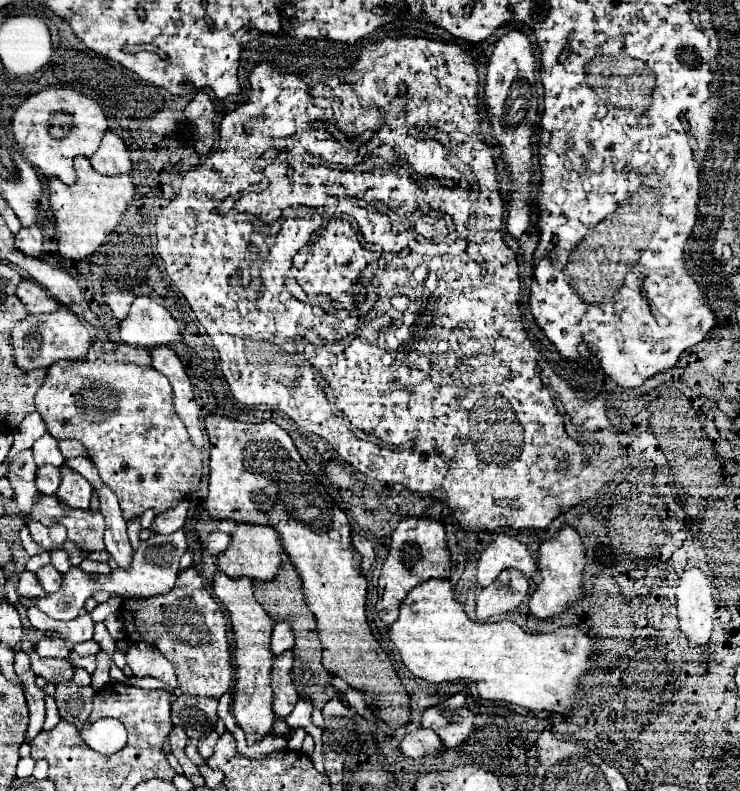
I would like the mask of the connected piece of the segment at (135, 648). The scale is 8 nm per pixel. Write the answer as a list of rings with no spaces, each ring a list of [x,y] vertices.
[[[131,643],[127,651],[127,665],[135,677],[157,677],[165,681],[171,689],[177,687],[177,677],[173,665],[157,651],[157,647],[147,643]]]

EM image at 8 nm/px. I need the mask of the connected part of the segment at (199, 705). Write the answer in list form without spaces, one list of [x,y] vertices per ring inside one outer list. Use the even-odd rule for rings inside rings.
[[[181,695],[171,703],[171,721],[175,727],[181,727],[187,737],[201,739],[215,731],[217,699]]]

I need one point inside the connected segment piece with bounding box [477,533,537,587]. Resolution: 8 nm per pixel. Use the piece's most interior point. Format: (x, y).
(505, 552)

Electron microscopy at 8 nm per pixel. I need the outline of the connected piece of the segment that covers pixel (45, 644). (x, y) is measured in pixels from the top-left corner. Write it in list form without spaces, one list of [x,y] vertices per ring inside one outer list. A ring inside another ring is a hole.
[[[51,637],[39,641],[35,651],[39,653],[39,657],[69,657],[71,653],[69,645],[63,639],[51,639]]]

